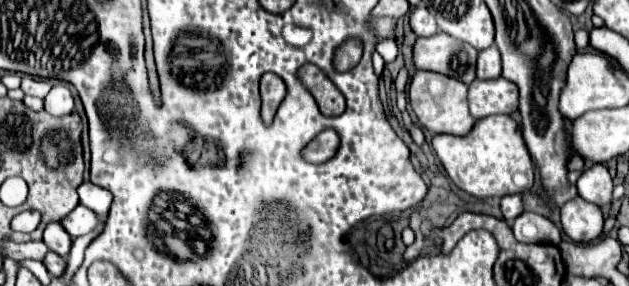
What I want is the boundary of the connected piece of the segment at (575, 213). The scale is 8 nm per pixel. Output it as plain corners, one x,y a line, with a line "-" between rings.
576,196
574,200
566,202
560,208
562,214
562,228
566,236
574,242
588,242
602,234
604,218
596,204
590,204

